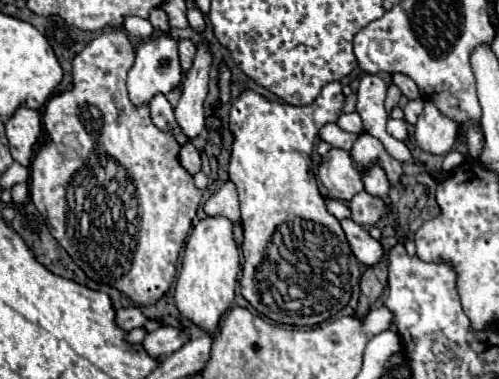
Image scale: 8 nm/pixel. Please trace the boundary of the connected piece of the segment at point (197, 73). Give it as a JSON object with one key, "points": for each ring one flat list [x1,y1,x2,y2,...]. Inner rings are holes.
{"points":[[201,43,197,47,195,63,183,79,183,93,175,107,175,119,189,139,195,139,205,129,203,103,207,97,209,67,211,67,211,55,207,51,207,45]]}

